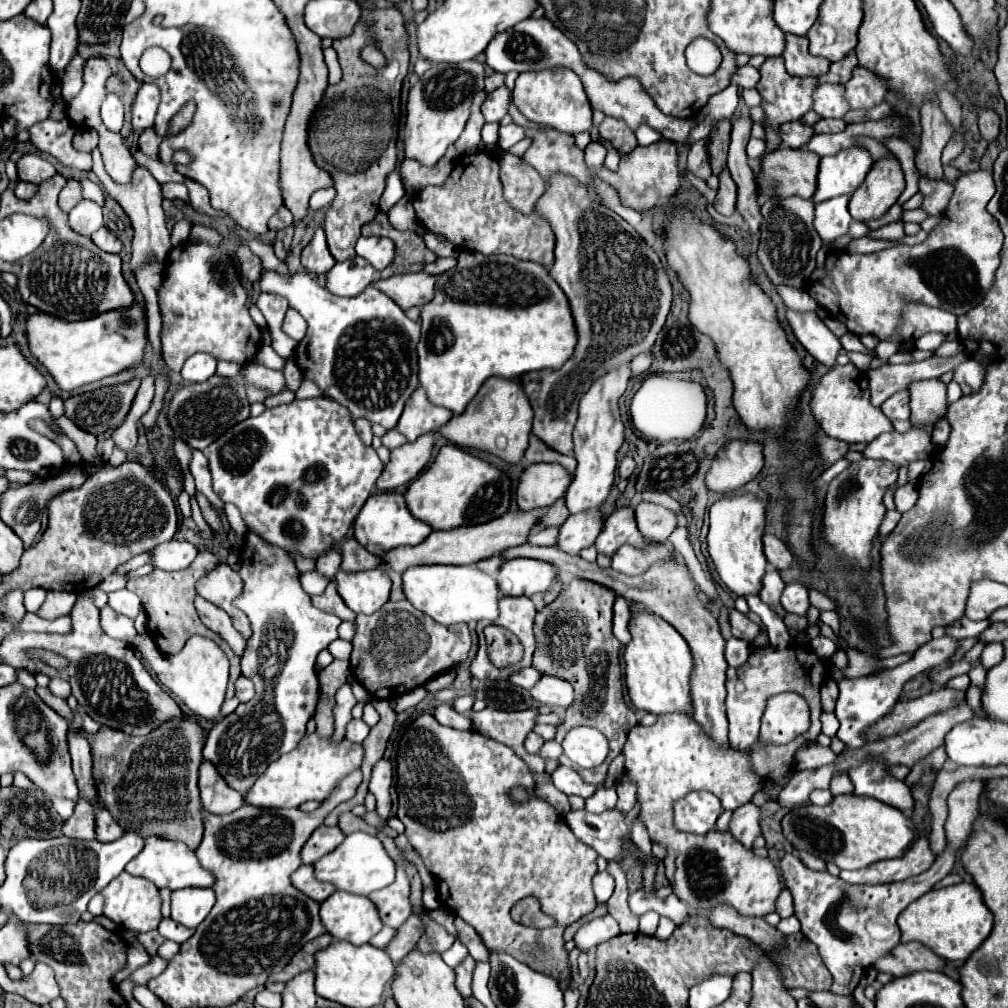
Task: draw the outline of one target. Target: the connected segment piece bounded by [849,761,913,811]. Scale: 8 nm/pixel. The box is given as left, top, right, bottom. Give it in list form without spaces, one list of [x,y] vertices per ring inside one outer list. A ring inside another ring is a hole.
[[[865,761],[849,771],[855,785],[855,795],[867,795],[879,799],[899,811],[913,809],[913,795],[907,783],[899,783],[887,773],[887,765],[877,761]]]

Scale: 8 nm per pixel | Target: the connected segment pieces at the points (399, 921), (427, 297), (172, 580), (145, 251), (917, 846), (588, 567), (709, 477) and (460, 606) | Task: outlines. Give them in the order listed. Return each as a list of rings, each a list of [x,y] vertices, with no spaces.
[[[379,833],[379,839],[383,841],[387,853],[391,855],[391,859],[393,859],[395,865],[397,865],[397,877],[395,877],[395,881],[393,881],[389,887],[371,893],[369,899],[375,903],[375,907],[379,907],[379,917],[383,919],[383,925],[397,929],[397,927],[401,927],[401,925],[407,921],[407,917],[411,915],[409,879],[407,879],[407,875],[405,875],[405,871],[403,871],[403,867],[401,867],[401,859],[403,859],[403,857],[399,855],[399,851],[397,851],[397,847],[395,847],[395,841],[389,839],[389,837],[385,837],[383,833]]]
[[[419,271],[379,279],[375,281],[375,287],[387,293],[403,311],[407,311],[411,307],[423,307],[423,303],[431,301],[431,295],[435,295],[435,277]]]
[[[199,551],[197,559],[183,571],[159,571],[155,569],[153,573],[149,575],[143,575],[143,577],[135,577],[127,583],[127,589],[137,593],[141,603],[143,603],[143,609],[147,613],[147,633],[157,641],[157,647],[165,653],[165,655],[175,655],[183,649],[183,645],[187,643],[189,637],[193,635],[203,635],[203,637],[209,637],[213,639],[223,651],[225,655],[229,657],[230,670],[229,670],[229,682],[226,691],[226,698],[230,699],[235,696],[235,681],[241,675],[241,667],[239,667],[239,657],[231,651],[231,647],[217,635],[213,633],[211,629],[207,629],[197,611],[195,611],[195,605],[193,605],[193,599],[195,599],[195,583],[205,575],[209,573],[211,569],[215,569],[215,565],[219,563],[217,555],[209,553],[209,551]]]
[[[96,147],[92,153],[93,168],[92,171],[99,177],[105,193],[109,197],[113,197],[121,207],[123,211],[127,213],[129,221],[131,221],[131,227],[133,227],[133,241],[131,241],[131,271],[135,273],[139,267],[143,267],[145,263],[151,263],[151,261],[159,261],[159,263],[165,263],[167,261],[167,255],[171,251],[171,241],[169,241],[169,231],[165,227],[165,213],[163,213],[163,207],[161,207],[161,201],[163,201],[163,193],[161,193],[161,183],[151,175],[149,169],[137,165],[135,171],[133,171],[133,177],[127,185],[119,185],[115,183],[111,177],[105,177],[105,169],[102,162],[101,153]]]
[[[921,835],[903,857],[891,859],[891,861],[877,861],[873,865],[867,865],[865,869],[841,871],[841,879],[847,883],[859,883],[859,885],[895,883],[927,871],[933,861],[935,861],[935,855],[929,847],[929,839]]]
[[[519,545],[507,551],[501,551],[499,557],[511,559],[511,557],[535,557],[541,561],[551,563],[555,569],[559,569],[567,577],[581,577],[595,583],[603,583],[605,587],[613,589],[617,595],[625,597],[627,601],[635,601],[641,607],[655,611],[659,617],[663,617],[667,623],[671,623],[687,641],[693,657],[693,671],[691,671],[691,705],[695,719],[703,725],[705,733],[711,735],[717,743],[727,743],[727,717],[725,717],[725,637],[721,635],[717,619],[711,615],[711,611],[705,607],[705,601],[699,597],[697,585],[691,579],[691,573],[685,565],[685,561],[675,555],[667,561],[655,561],[649,571],[643,575],[627,577],[623,573],[613,571],[611,567],[601,569],[597,563],[589,563],[581,559],[579,555],[567,555],[565,551],[559,551],[559,547],[537,547],[537,545]]]
[[[731,441],[727,447],[717,451],[711,469],[705,473],[705,487],[711,493],[731,493],[747,485],[763,467],[763,449],[759,443],[745,443],[745,441]]]
[[[417,565],[409,567],[403,573],[403,593],[407,601],[429,615],[431,619],[451,625],[451,623],[471,623],[489,619],[491,623],[497,619],[499,609],[499,589],[491,575],[479,571],[475,565]]]

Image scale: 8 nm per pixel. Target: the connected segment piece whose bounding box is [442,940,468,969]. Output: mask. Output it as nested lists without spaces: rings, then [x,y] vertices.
[[[456,940],[451,948],[442,954],[442,959],[454,969],[465,959],[467,954],[467,948],[459,940]]]

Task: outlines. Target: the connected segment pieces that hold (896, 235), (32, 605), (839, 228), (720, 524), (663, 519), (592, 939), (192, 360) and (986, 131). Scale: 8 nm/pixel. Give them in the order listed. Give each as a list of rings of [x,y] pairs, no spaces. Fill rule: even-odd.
[[[903,221],[889,223],[887,227],[881,227],[881,229],[877,229],[877,231],[871,231],[869,235],[875,237],[875,239],[901,239],[901,237],[905,237],[903,225],[905,225]]]
[[[31,589],[31,591],[27,591],[25,593],[25,609],[29,613],[35,613],[41,607],[41,603],[45,601],[45,597],[47,597],[45,589]]]
[[[841,195],[815,205],[815,229],[825,245],[849,231],[853,217],[849,215],[847,203],[849,197]]]
[[[729,495],[711,505],[709,517],[709,555],[721,581],[739,597],[757,595],[767,569],[761,541],[765,531],[765,505],[755,495]]]
[[[639,503],[635,507],[635,517],[637,517],[637,527],[643,533],[647,543],[663,543],[671,535],[671,531],[677,525],[675,515],[655,503]]]
[[[611,915],[593,919],[589,923],[585,923],[577,933],[575,933],[575,945],[581,951],[589,951],[591,947],[597,947],[601,943],[605,943],[607,939],[619,935],[619,925]]]
[[[195,353],[185,361],[185,365],[181,369],[181,377],[189,383],[201,383],[203,379],[207,379],[215,373],[215,365],[217,365],[217,361],[213,359],[213,355]]]
[[[979,109],[979,131],[987,143],[999,137],[999,115],[989,109]]]

